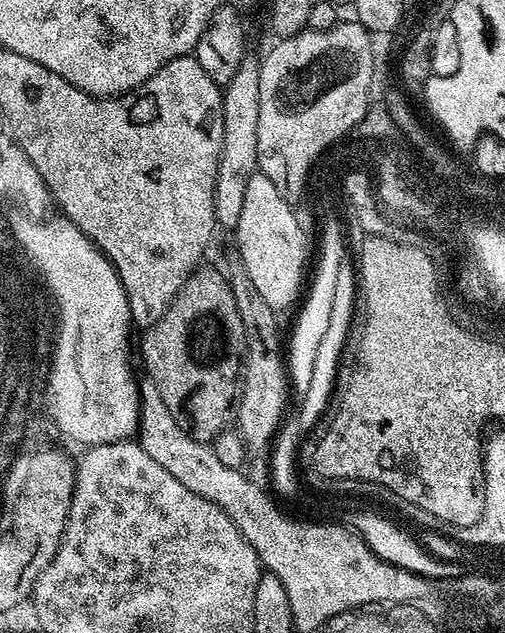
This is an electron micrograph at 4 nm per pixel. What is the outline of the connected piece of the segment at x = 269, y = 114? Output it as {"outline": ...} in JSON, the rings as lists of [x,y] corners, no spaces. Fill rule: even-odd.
{"outline":[[[338,21],[333,26],[314,31],[306,29],[276,40],[277,44],[261,59],[259,69],[259,157],[257,166],[260,174],[275,181],[275,189],[283,194],[294,193],[301,187],[309,162],[327,139],[317,139],[319,133],[309,133],[319,121],[347,121],[353,123],[365,105],[365,87],[369,83],[369,68],[375,62],[373,47],[369,44],[370,32],[360,23]]]}

